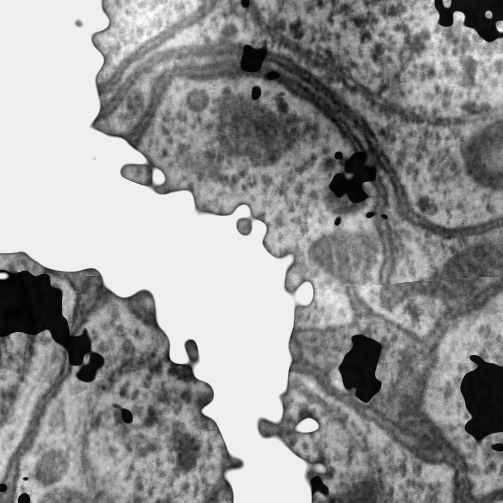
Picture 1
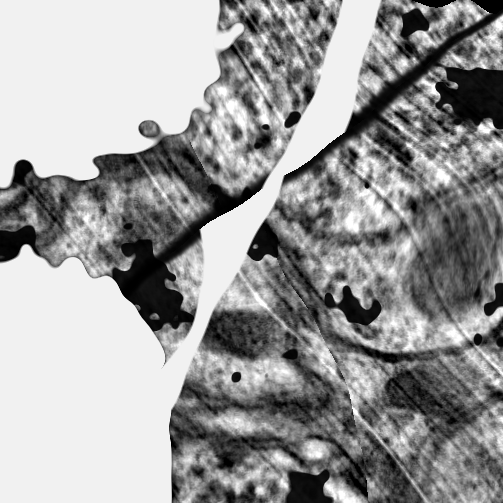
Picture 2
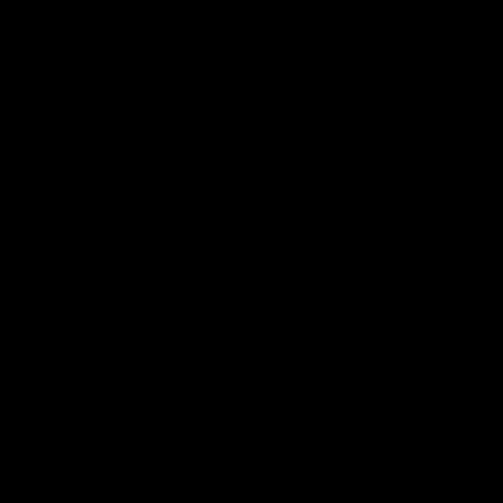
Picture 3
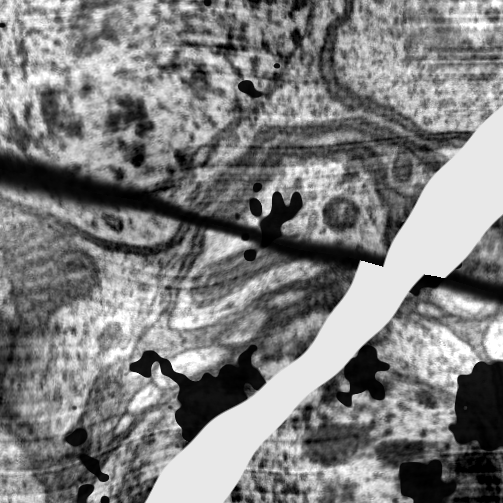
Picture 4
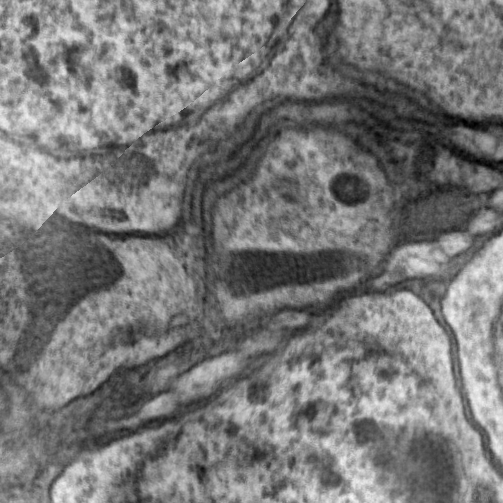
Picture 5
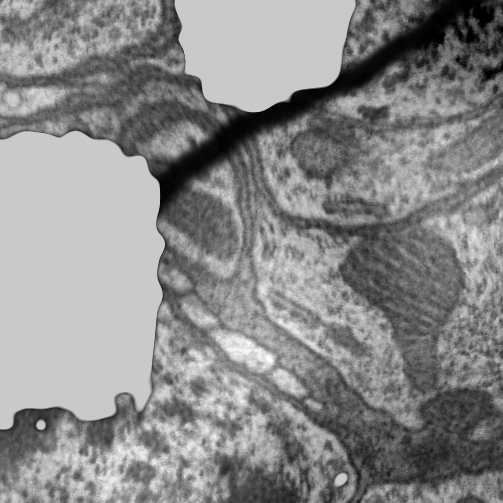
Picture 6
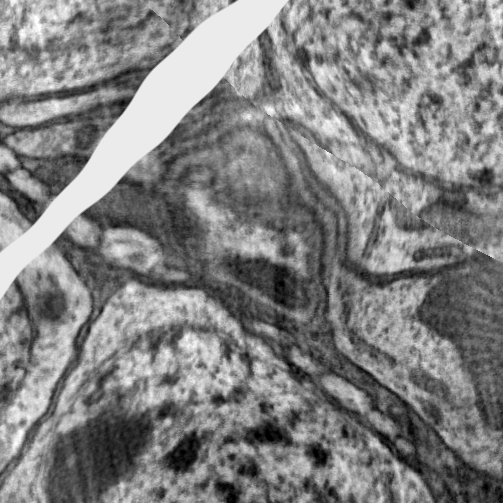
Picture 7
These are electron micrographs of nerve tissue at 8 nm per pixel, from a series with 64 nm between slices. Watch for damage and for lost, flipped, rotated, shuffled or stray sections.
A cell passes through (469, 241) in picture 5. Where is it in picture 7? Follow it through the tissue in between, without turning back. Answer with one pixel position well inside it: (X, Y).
(83, 231)

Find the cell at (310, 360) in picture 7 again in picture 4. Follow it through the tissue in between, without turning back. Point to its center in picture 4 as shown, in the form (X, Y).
(252, 324)

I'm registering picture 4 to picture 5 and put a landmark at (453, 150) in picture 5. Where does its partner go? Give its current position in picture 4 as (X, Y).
(425, 166)

